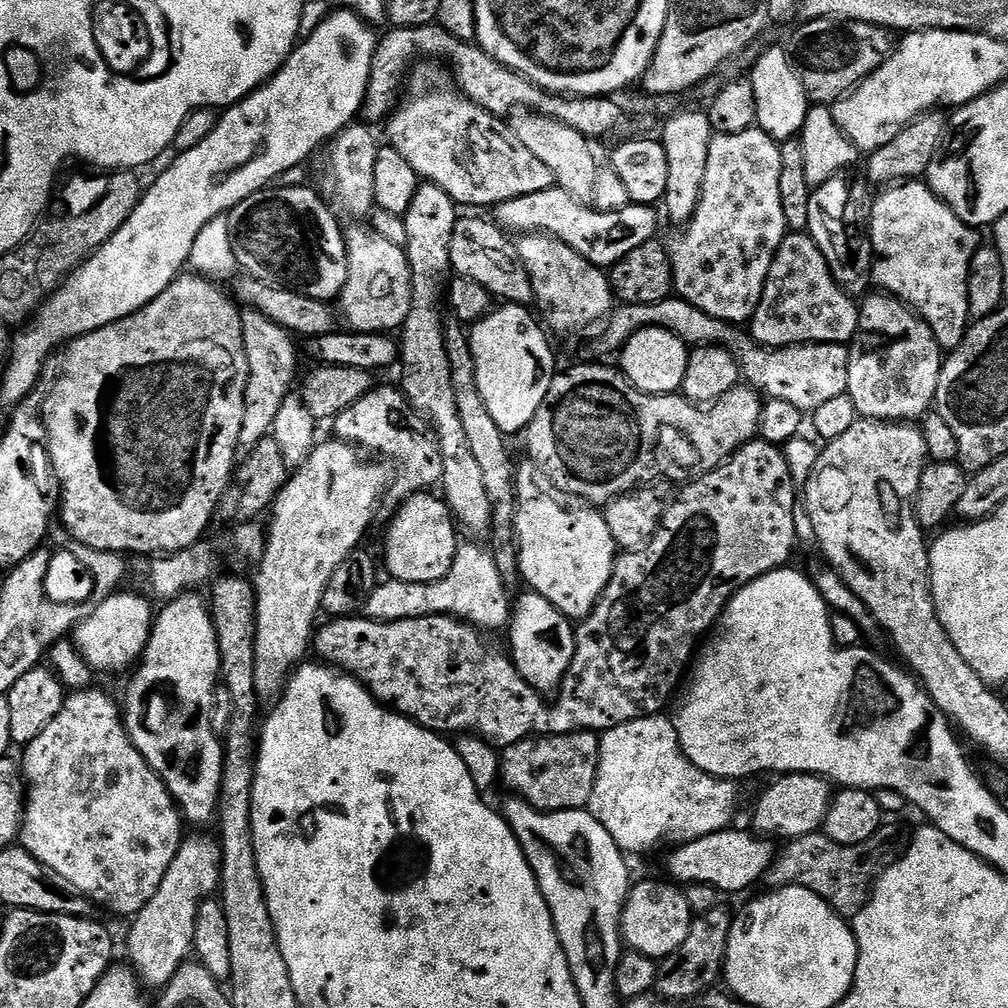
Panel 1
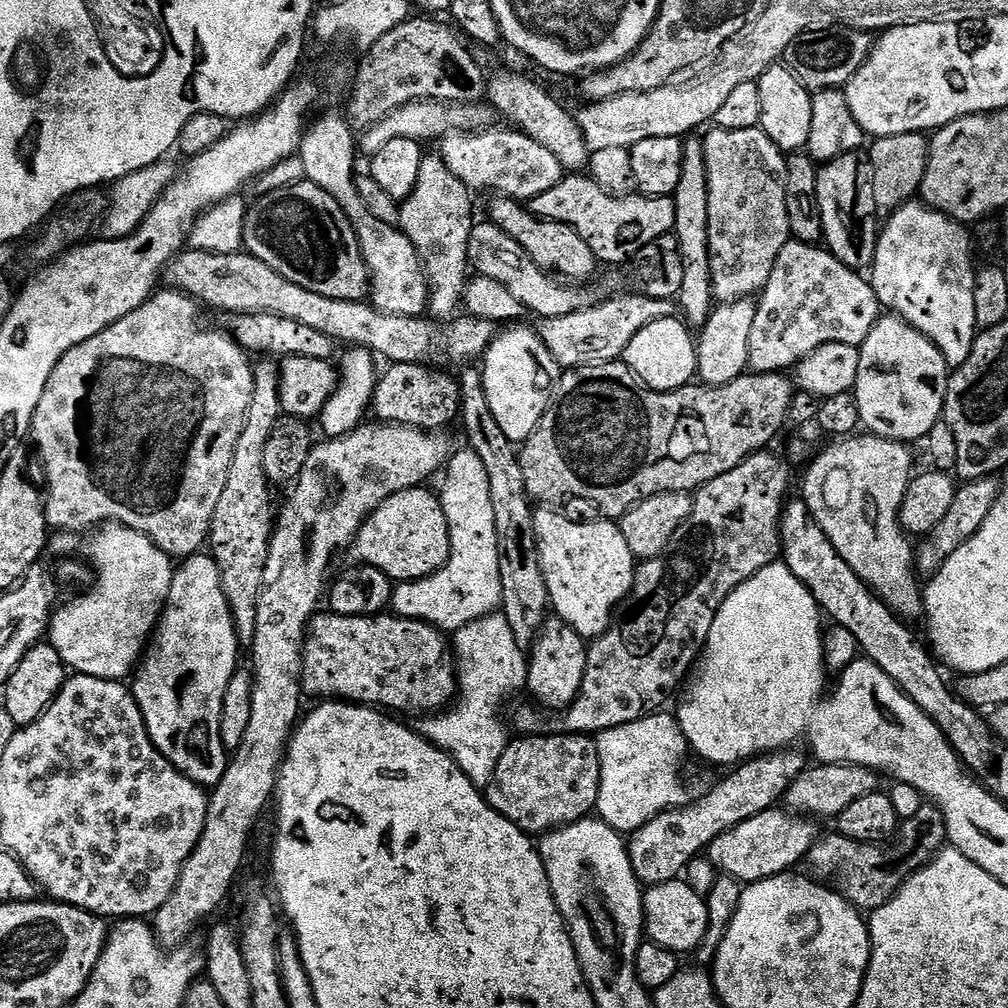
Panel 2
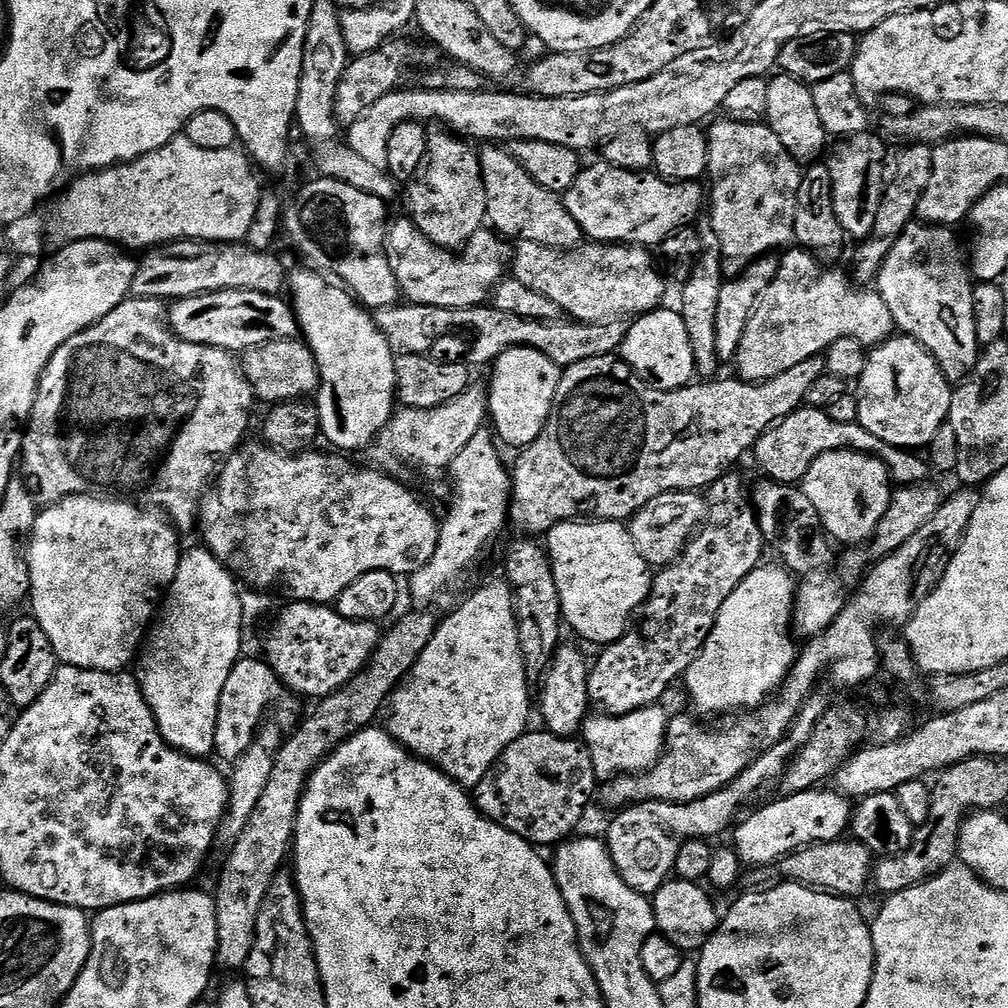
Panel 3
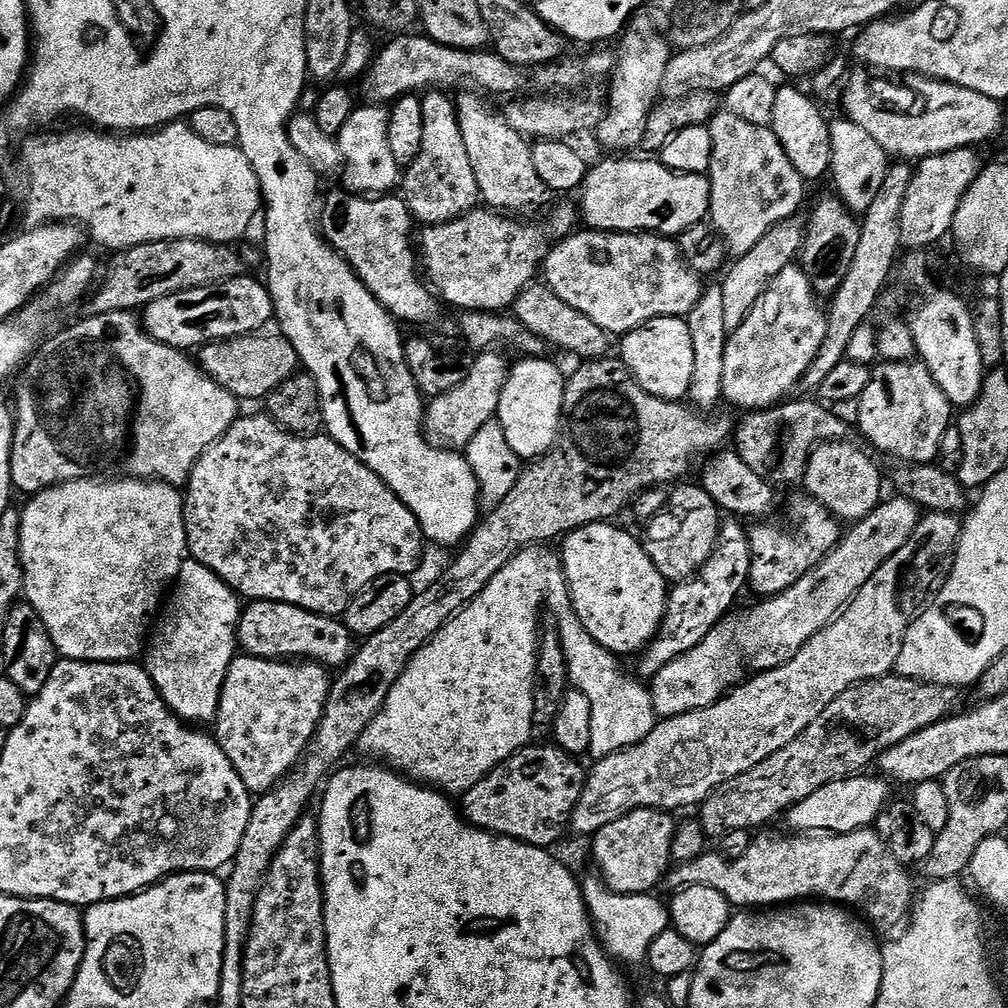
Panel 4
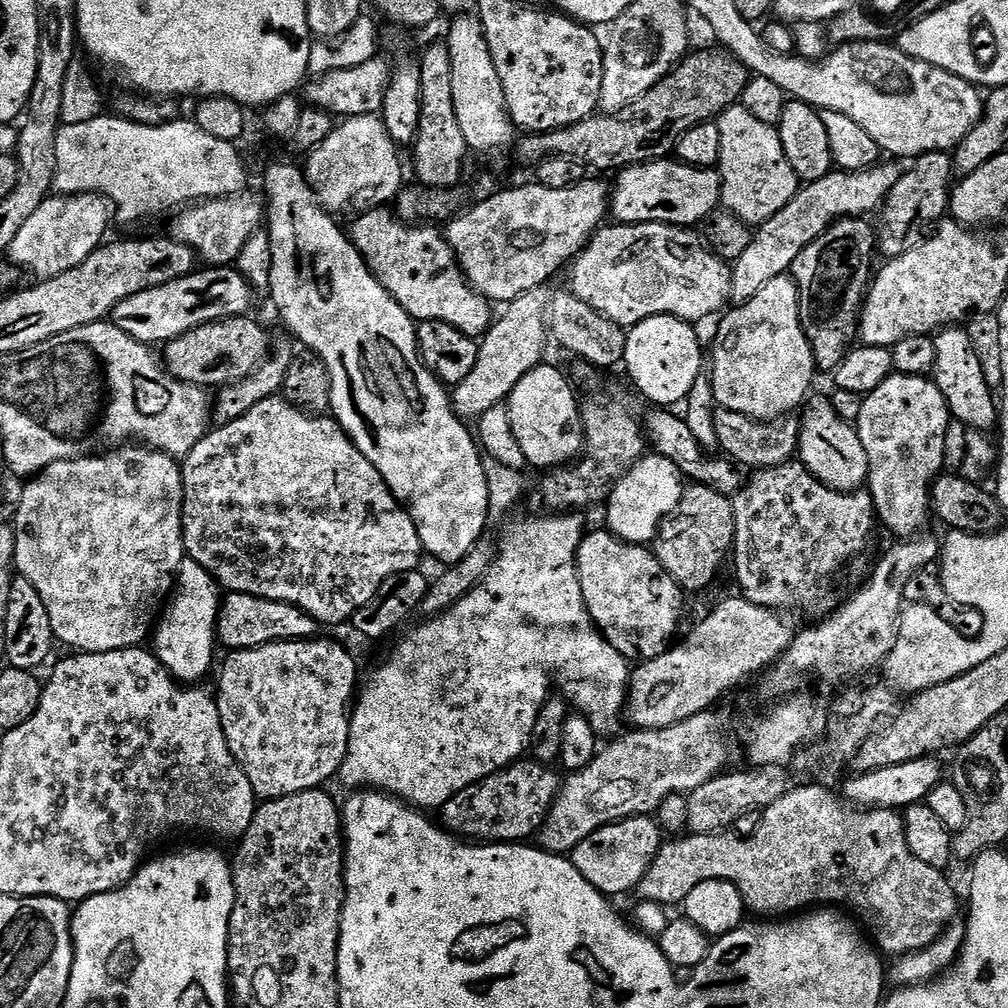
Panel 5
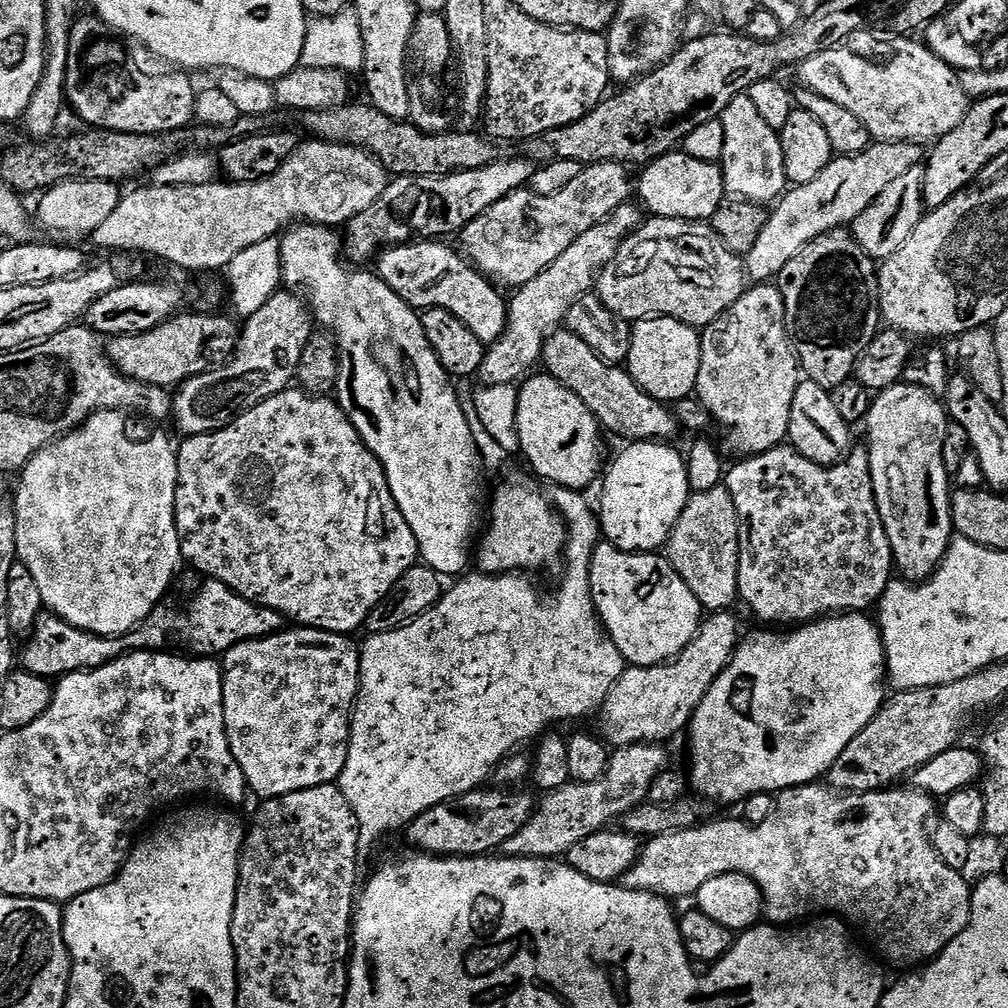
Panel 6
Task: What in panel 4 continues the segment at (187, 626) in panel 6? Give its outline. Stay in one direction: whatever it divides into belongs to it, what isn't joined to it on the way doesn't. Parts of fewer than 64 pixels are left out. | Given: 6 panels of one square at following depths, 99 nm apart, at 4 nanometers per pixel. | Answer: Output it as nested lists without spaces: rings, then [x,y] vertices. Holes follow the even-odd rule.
[[[253,600],[241,611],[236,638],[247,655],[285,662],[315,662],[329,670],[347,664],[354,651],[354,637],[343,619],[273,600]]]

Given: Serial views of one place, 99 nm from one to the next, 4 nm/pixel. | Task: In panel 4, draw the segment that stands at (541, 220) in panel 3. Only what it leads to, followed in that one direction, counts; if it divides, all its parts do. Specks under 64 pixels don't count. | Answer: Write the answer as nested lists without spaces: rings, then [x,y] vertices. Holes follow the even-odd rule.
[[[468,90],[461,96],[464,97],[455,101],[456,113],[474,178],[478,178],[481,201],[489,209],[504,214],[524,214],[520,212],[542,207],[550,199],[550,193],[542,178],[538,178],[538,170],[534,170],[532,144],[521,132],[514,130],[514,126],[510,126],[507,115],[495,116],[483,95]]]

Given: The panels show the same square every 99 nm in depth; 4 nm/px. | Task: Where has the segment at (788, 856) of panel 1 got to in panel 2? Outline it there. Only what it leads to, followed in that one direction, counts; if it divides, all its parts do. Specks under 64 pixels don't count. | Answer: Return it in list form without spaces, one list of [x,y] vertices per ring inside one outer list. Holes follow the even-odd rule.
[[[926,802],[914,818],[903,821],[891,841],[867,844],[839,834],[821,835],[806,857],[807,871],[813,880],[831,886],[846,897],[861,913],[871,914],[887,902],[920,868],[925,868],[932,857],[945,847],[948,831],[944,815],[931,802]]]

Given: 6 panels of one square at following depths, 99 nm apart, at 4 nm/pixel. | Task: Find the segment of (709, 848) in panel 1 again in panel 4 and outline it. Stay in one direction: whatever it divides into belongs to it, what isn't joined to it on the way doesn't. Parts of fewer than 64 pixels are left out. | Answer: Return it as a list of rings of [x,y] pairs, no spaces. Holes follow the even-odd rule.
[[[857,774],[844,780],[835,780],[810,794],[810,798],[802,798],[786,813],[786,821],[796,834],[831,834],[833,832],[856,832],[860,828],[875,825],[878,815],[890,799],[887,779],[879,775]]]

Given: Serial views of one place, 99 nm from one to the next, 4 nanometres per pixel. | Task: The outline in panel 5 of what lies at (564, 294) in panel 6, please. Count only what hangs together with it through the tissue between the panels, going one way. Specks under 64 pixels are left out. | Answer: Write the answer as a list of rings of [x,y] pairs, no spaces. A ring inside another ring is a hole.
[[[547,287],[536,288],[532,292],[507,301],[505,308],[508,309],[501,316],[499,313],[498,318],[493,319],[491,328],[479,341],[478,362],[474,362],[474,370],[470,370],[470,374],[466,374],[466,378],[462,378],[462,382],[455,385],[454,391],[451,393],[452,406],[455,408],[457,416],[478,418],[482,414],[486,414],[486,410],[490,410],[490,406],[505,403],[509,394],[514,390],[514,386],[518,386],[518,382],[522,382],[522,378],[526,378],[526,374],[530,374],[530,370],[534,370],[545,359],[544,347],[550,344],[550,329],[546,319],[550,303],[550,292],[548,291]]]

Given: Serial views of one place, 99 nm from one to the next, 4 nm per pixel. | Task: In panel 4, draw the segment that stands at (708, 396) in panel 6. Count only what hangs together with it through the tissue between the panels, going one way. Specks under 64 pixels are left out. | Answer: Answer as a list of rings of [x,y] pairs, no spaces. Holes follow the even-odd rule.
[[[803,267],[783,268],[771,280],[742,326],[728,333],[722,373],[725,401],[743,410],[770,408],[781,403],[796,383],[801,383],[828,329],[825,309],[820,309],[819,303]]]

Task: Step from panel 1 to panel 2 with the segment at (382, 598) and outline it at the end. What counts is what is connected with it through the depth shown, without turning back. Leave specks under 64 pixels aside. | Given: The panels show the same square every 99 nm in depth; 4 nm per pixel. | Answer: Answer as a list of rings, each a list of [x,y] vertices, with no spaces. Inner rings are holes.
[[[464,446],[461,452],[460,449],[453,451],[443,476],[444,485],[438,488],[438,495],[450,530],[450,558],[439,570],[426,578],[397,583],[392,590],[390,608],[397,616],[404,616],[408,620],[425,620],[445,633],[455,634],[470,622],[493,615],[501,607],[502,574],[498,554],[498,530],[494,522],[494,502],[490,498],[490,477],[486,474],[482,458],[471,446]]]

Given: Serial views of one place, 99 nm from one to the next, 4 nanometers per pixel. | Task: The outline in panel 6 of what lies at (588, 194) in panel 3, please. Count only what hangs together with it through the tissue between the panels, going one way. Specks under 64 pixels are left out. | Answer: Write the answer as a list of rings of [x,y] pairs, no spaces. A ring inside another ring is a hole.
[[[673,150],[651,161],[638,176],[638,200],[645,209],[649,208],[652,216],[661,216],[671,220],[690,220],[693,222],[708,222],[718,210],[720,203],[726,199],[724,190],[724,170],[719,163],[702,162],[698,158],[690,158],[683,150]]]

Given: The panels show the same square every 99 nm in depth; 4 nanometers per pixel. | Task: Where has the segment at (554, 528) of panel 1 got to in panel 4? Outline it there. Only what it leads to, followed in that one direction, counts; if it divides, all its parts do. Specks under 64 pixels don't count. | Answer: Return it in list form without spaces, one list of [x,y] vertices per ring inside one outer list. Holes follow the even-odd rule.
[[[601,522],[576,528],[563,537],[558,555],[564,564],[572,608],[582,626],[594,642],[624,657],[639,653],[652,641],[664,620],[670,584],[646,554],[643,543],[614,525]]]

